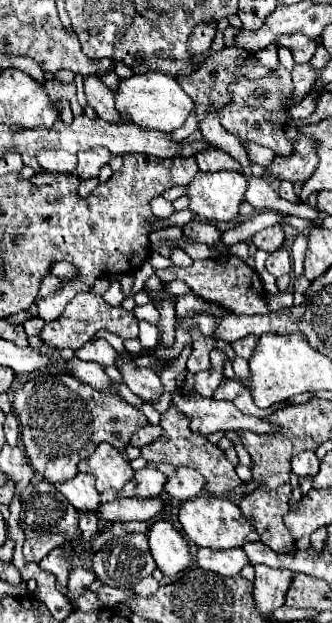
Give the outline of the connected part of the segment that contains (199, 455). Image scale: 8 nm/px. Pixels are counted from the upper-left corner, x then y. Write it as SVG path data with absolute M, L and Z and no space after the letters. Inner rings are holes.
M169 407L161 415L161 427L163 427L163 437L141 449L143 459L147 459L151 463L171 463L175 467L185 465L185 467L199 471L203 477L207 477L205 493L215 495L215 497L227 497L235 487L241 485L241 479L237 477L235 467L225 459L223 451L217 445L211 445L207 441L207 437L191 433L189 431L189 419L179 415L179 411L175 407Z

